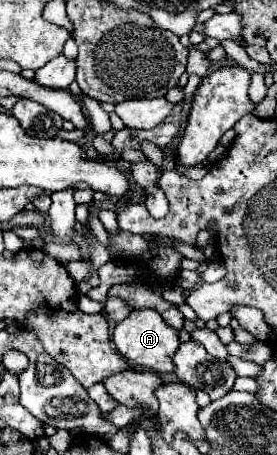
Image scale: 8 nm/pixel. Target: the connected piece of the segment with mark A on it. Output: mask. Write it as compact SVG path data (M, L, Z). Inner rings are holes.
M133 309L123 321L119 321L113 329L113 343L117 351L135 363L137 367L161 373L161 371L175 371L173 355L179 347L179 335L171 329L163 317L155 309Z

